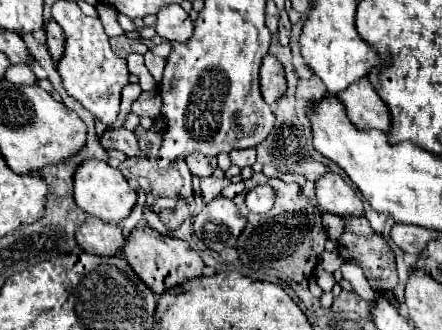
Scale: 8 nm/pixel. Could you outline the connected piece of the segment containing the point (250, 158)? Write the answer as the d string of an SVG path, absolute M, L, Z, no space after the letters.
M246 148L246 150L234 150L230 152L232 164L244 168L244 166L254 166L256 162L256 148Z

